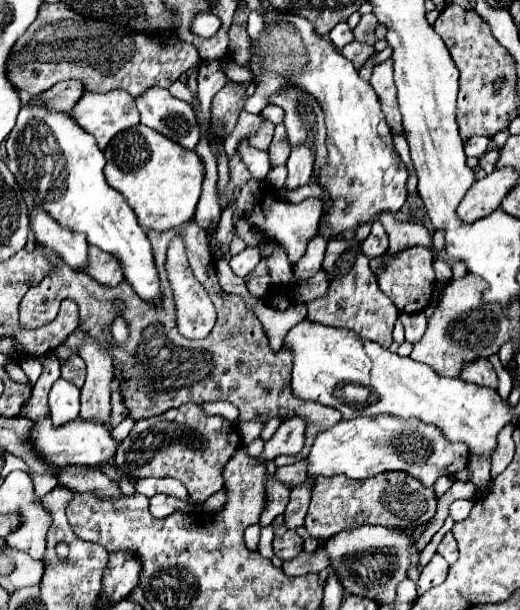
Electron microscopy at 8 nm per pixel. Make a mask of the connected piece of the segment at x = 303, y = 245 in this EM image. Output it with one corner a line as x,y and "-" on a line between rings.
239,156
229,160
229,168
231,168
231,182
227,186
225,198
219,198
221,208
225,208
227,204
233,202
233,188
241,188
241,194
235,200
235,206
237,206
235,218
243,216
243,218
251,220
259,230
265,232
265,236
269,240
275,240
277,244
281,244
287,250
289,262
295,264
303,256
303,252
307,252
307,240
311,240
311,236
315,236
315,228
319,228
319,220
321,220
321,214
323,214
323,202
319,198
307,198
301,204
291,204
291,202
277,200
275,192
267,186
267,182
251,180
249,170
239,160

